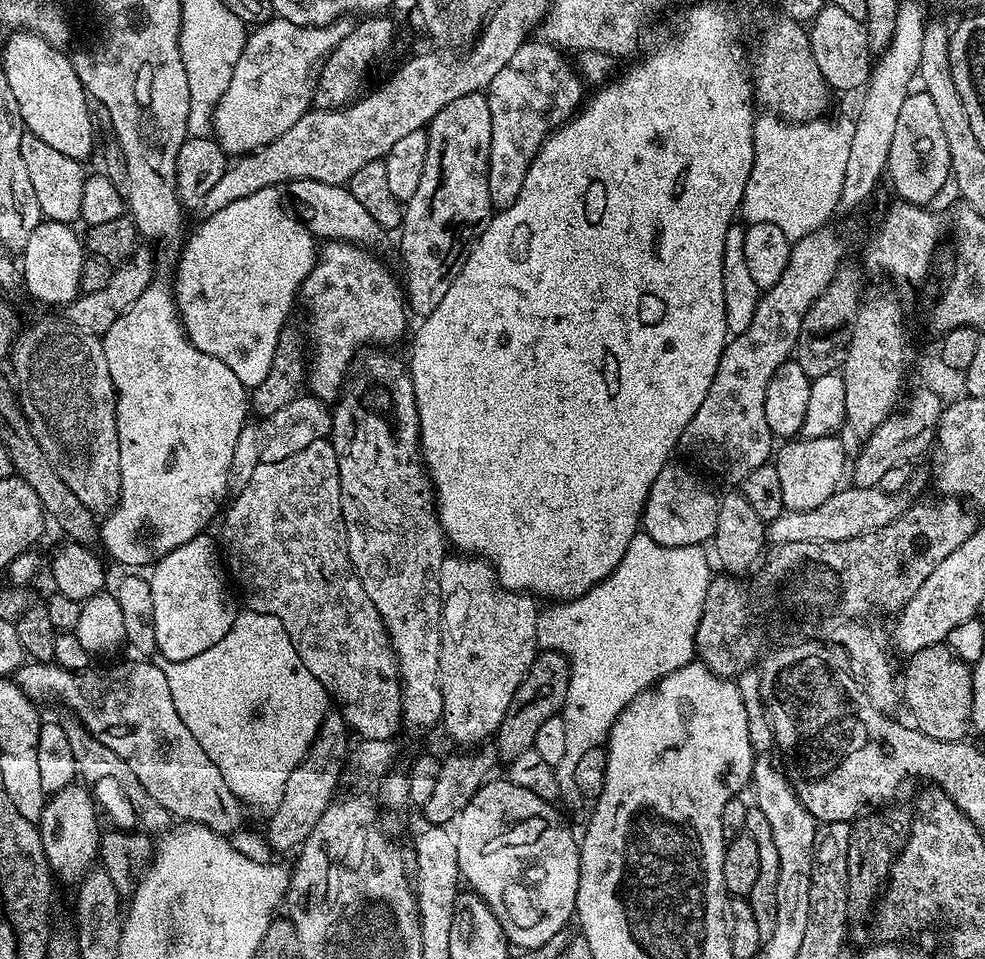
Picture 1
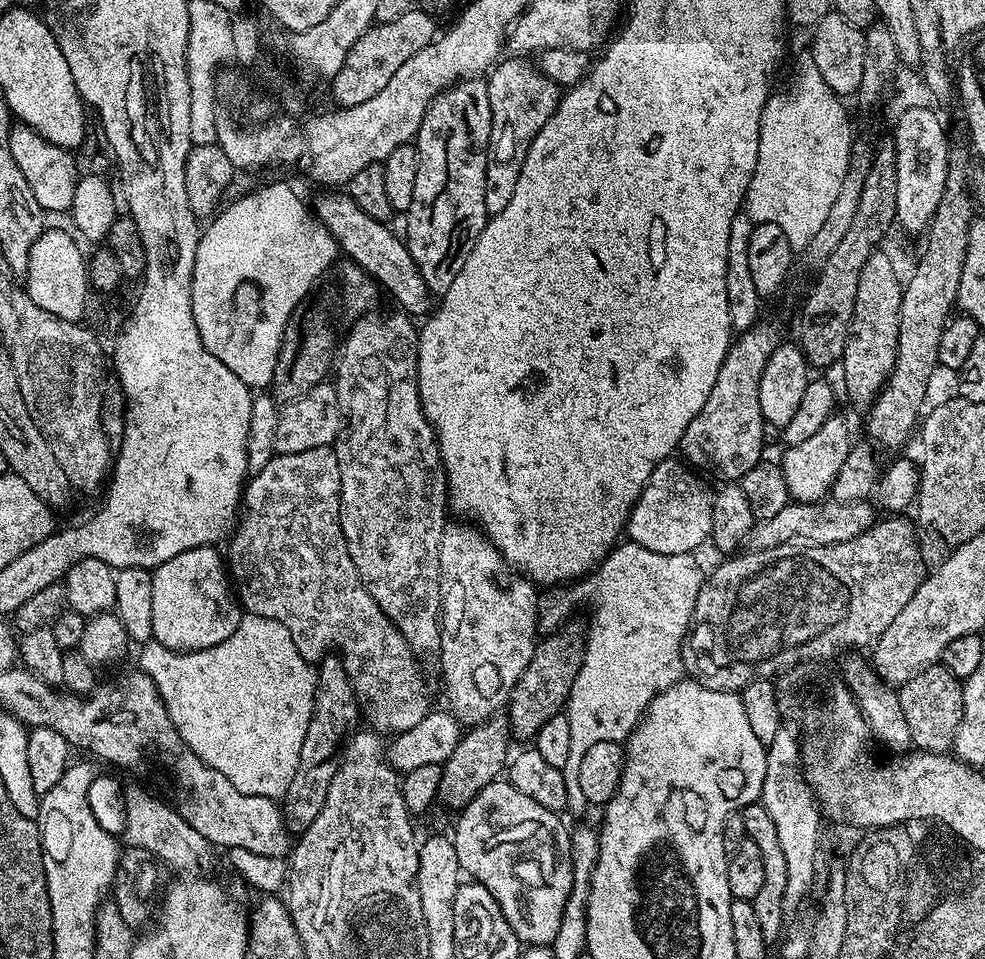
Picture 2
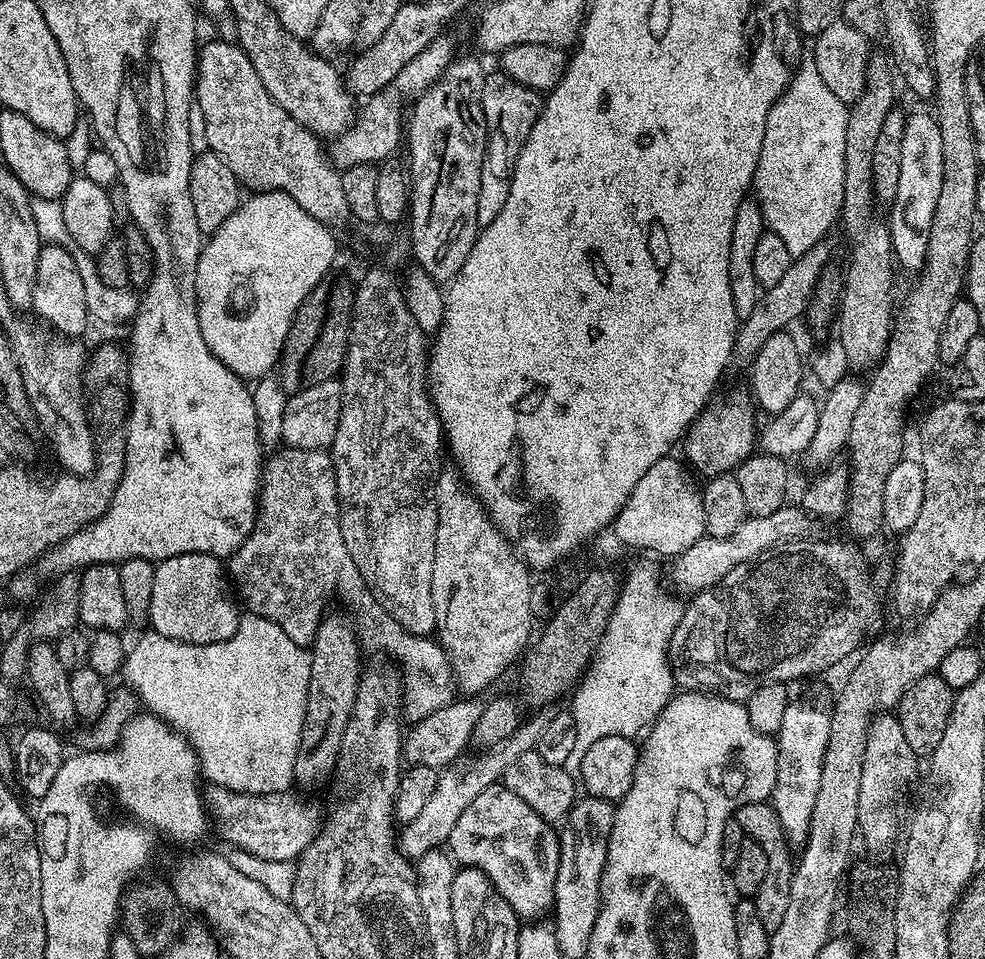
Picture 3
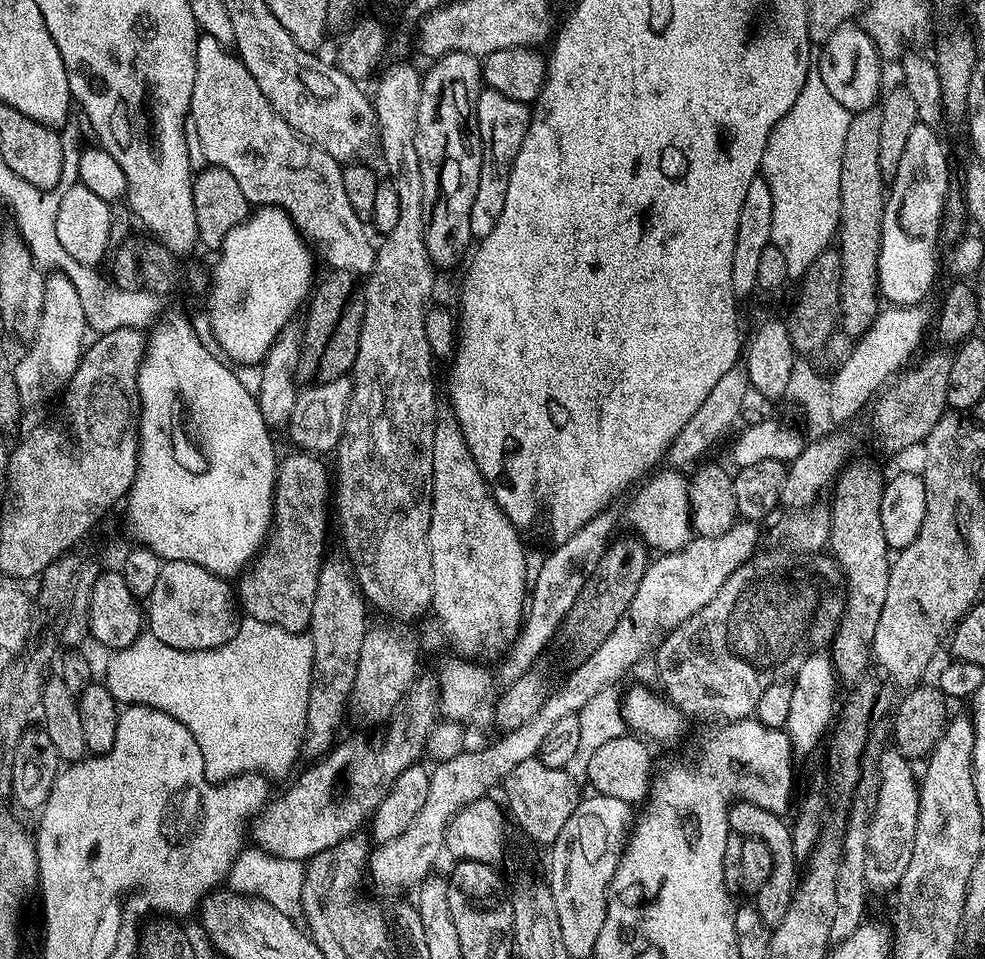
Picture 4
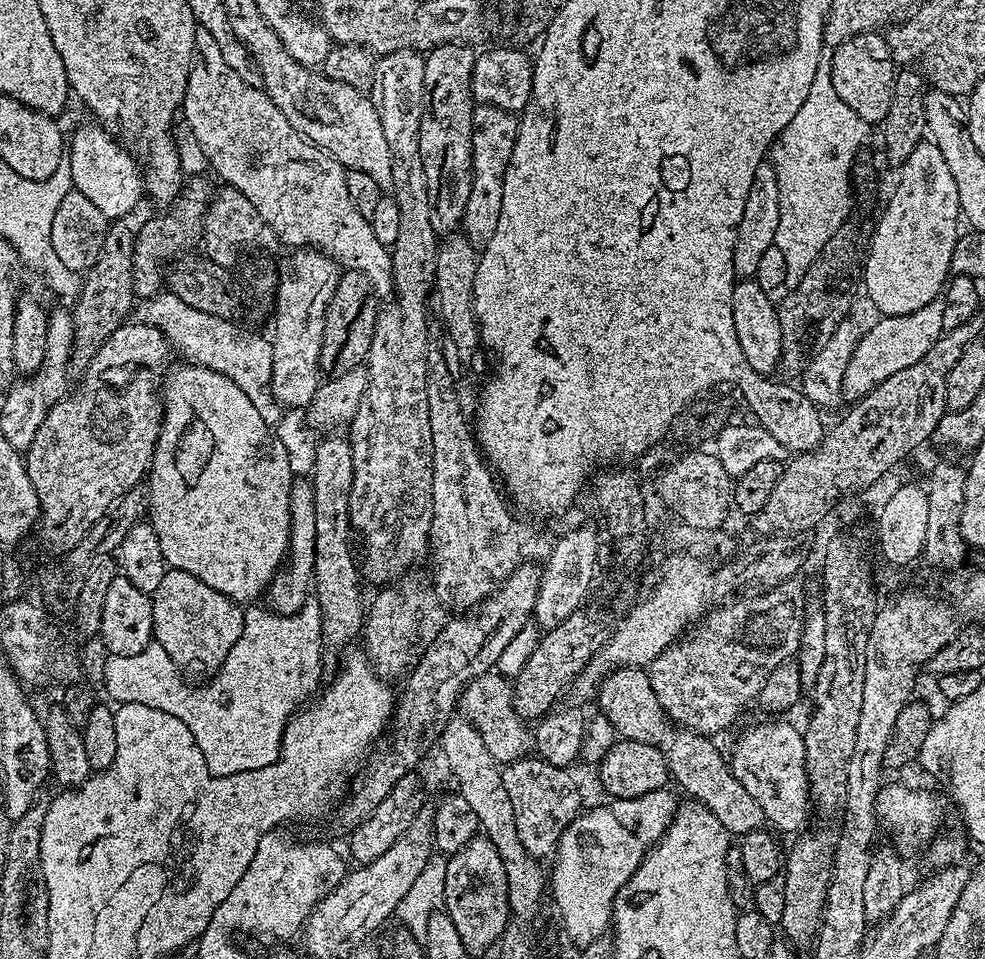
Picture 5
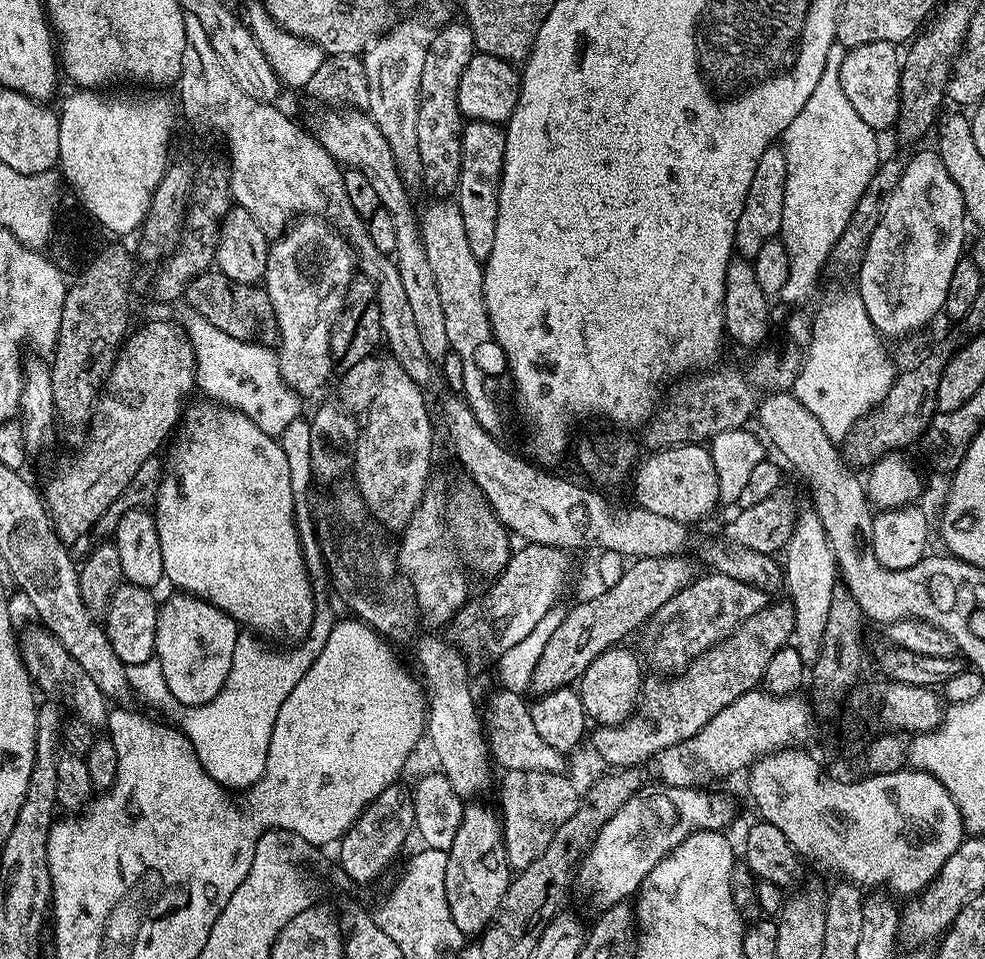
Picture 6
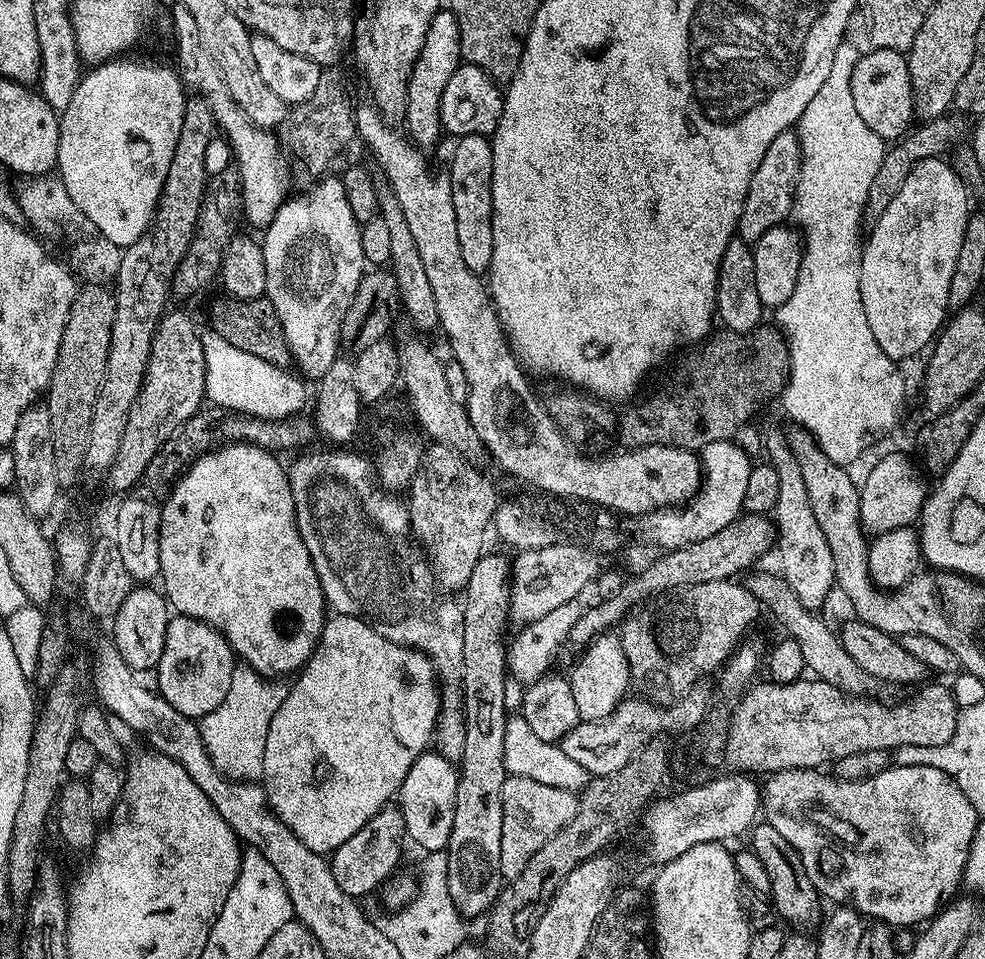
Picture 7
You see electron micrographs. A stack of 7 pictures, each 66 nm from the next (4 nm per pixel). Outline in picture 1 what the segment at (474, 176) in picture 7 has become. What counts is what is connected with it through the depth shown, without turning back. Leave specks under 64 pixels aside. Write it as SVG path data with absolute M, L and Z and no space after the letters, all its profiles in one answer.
M541 39L529 41L514 53L514 58L494 74L494 82L486 89L488 105L490 106L490 126L492 137L490 138L490 158L488 159L488 185L490 186L490 202L493 209L503 210L518 198L522 190L522 182L526 178L526 170L534 162L534 158L544 146L544 141L552 135L556 129L567 124L578 109L585 103L585 81L579 71L574 67L573 61L568 61L557 45L545 44Z

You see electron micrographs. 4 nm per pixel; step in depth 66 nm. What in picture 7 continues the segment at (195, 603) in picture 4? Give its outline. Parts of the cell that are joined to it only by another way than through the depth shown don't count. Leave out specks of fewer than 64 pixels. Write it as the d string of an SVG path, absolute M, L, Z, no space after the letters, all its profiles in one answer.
M176 614L166 626L166 646L154 669L155 687L178 714L199 718L222 706L222 698L226 698L226 690L230 690L230 678L237 666L232 647L213 624Z

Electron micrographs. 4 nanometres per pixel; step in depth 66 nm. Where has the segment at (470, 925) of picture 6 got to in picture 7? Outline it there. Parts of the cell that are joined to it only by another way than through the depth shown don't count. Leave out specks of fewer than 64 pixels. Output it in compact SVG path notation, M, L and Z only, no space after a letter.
M481 555L480 560L474 566L473 572L470 573L470 582L462 590L462 607L464 610L464 725L466 726L466 746L464 754L458 762L458 775L456 778L456 801L454 802L454 830L450 830L450 842L446 849L449 856L449 888L450 896L453 899L454 906L465 918L471 916L483 917L485 913L496 903L500 897L500 890L505 883L504 875L500 869L500 859L502 858L502 782L506 775L504 770L504 751L506 750L506 722L510 711L506 706L505 687L508 679L509 670L507 664L508 649L506 647L506 638L504 640L504 627L509 627L510 617L508 607L512 597L512 563L511 559L504 556Z

